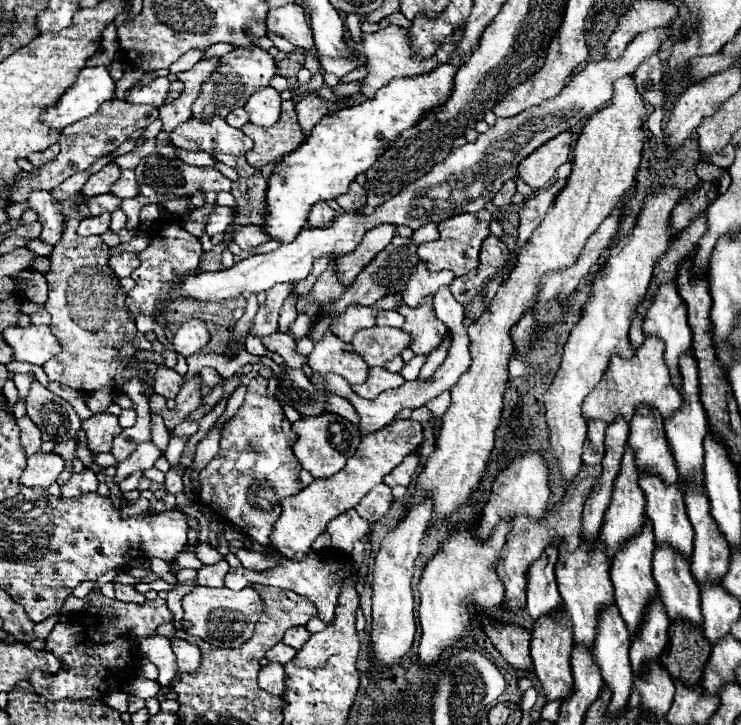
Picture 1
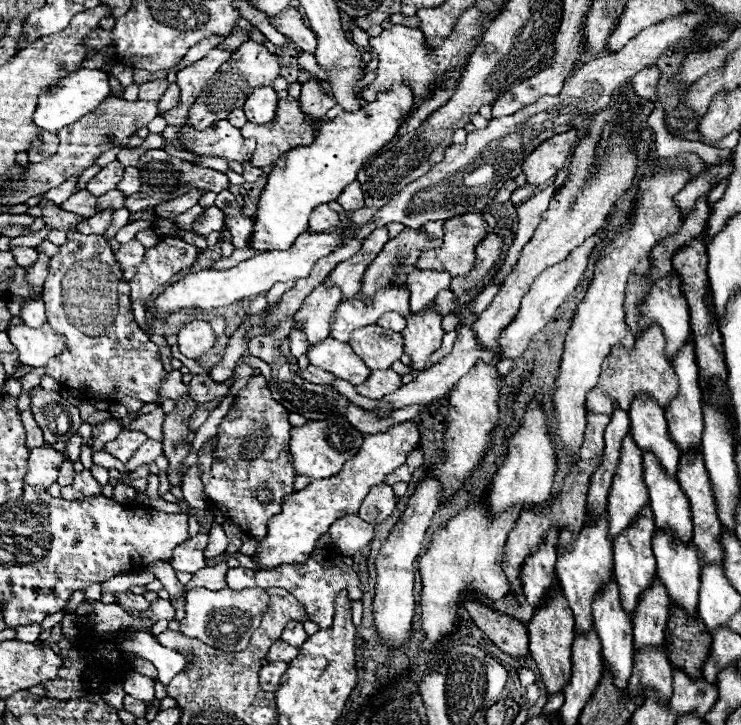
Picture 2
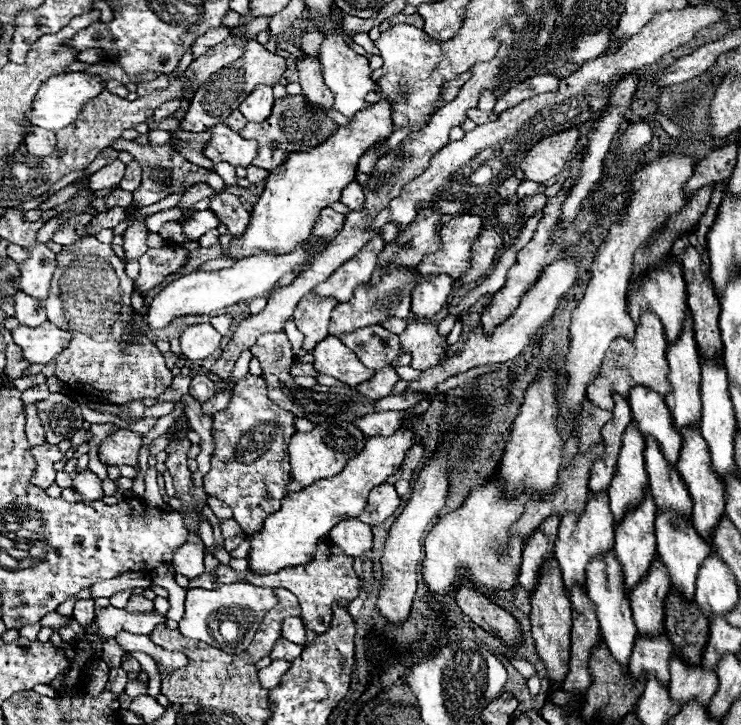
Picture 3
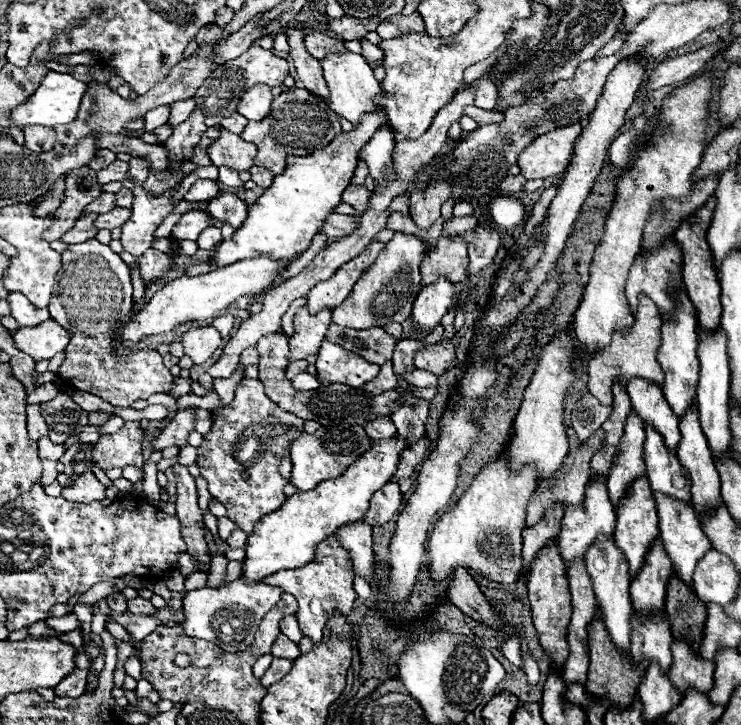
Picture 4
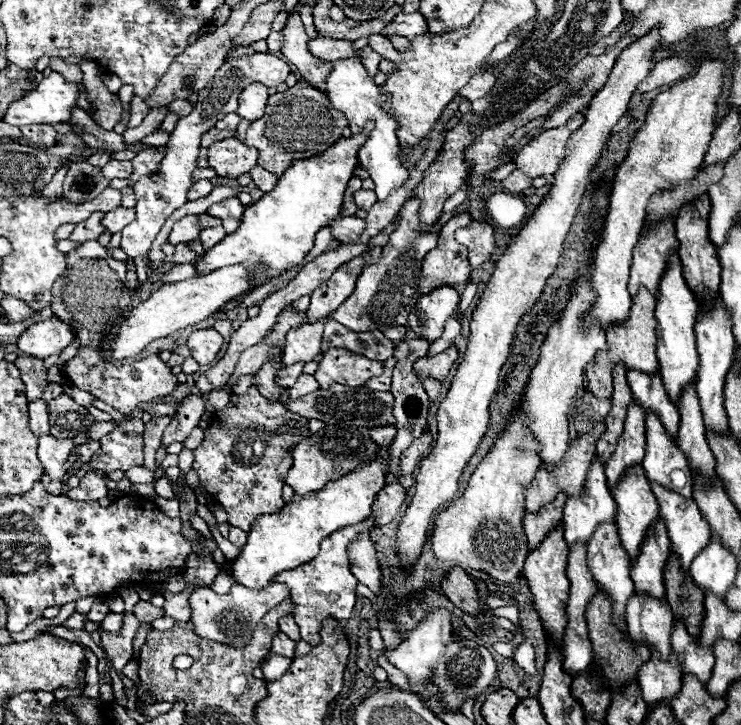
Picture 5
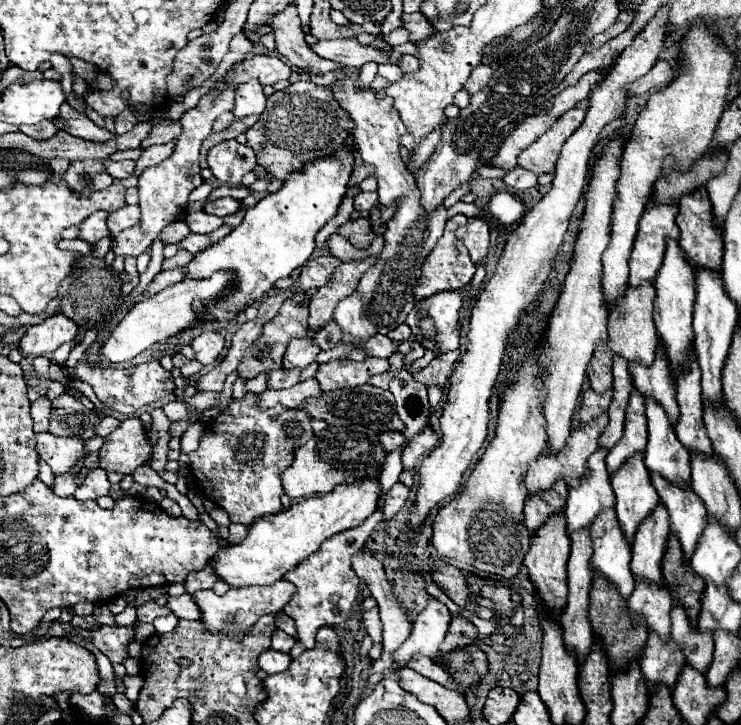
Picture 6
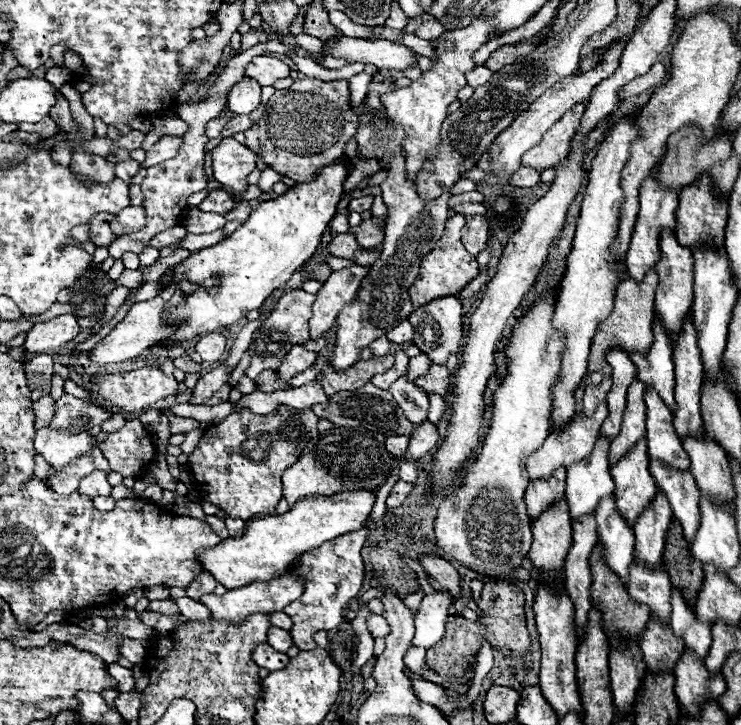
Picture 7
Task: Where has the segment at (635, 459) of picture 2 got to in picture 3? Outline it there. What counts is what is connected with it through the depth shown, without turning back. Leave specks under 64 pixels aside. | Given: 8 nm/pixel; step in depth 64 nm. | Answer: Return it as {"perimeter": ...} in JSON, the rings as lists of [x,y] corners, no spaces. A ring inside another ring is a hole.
{"perimeter":[[[632,420],[626,426],[616,472],[608,486],[610,510],[614,514],[614,524],[618,524],[624,518],[626,510],[630,506],[636,506],[644,496],[648,478],[646,478],[642,452],[644,452],[644,438],[640,436],[636,422]]]}

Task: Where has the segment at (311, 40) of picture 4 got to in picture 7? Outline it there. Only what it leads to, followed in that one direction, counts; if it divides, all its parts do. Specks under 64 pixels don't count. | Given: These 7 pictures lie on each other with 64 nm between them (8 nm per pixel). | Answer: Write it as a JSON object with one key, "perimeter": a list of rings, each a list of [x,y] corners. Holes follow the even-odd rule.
{"perimeter":[[[344,36],[340,42],[334,44],[330,50],[322,50],[324,56],[340,56],[348,62],[366,62],[374,64],[382,70],[408,70],[410,66],[418,64],[416,52],[406,48],[404,44],[396,44],[390,40],[362,40],[362,38],[348,38]]]}

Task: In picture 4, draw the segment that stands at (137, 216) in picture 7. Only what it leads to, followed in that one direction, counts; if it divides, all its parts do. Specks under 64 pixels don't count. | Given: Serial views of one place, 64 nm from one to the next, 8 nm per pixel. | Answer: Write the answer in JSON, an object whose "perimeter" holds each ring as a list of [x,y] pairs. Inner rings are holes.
{"perimeter":[[[114,208],[114,210],[106,212],[106,214],[100,214],[98,220],[94,222],[94,226],[100,228],[100,230],[102,230],[102,228],[114,230],[114,228],[124,226],[124,224],[130,220],[130,216],[132,216],[132,210],[130,210],[130,208]]]}

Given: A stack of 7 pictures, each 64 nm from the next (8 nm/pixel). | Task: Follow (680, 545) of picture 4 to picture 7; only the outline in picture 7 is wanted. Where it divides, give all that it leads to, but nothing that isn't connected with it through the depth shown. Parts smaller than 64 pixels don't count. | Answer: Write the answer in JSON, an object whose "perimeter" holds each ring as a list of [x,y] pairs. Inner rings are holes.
{"perimeter":[[[650,462],[650,472],[656,478],[658,488],[668,496],[674,516],[680,520],[684,536],[692,542],[700,526],[700,490],[690,470],[672,470],[664,462]]]}

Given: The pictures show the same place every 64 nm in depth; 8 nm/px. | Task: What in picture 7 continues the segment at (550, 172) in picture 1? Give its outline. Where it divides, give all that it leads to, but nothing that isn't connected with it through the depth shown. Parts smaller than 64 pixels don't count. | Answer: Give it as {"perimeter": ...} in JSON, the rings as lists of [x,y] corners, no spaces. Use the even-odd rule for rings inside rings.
{"perimeter":[[[582,102],[572,106],[572,110],[568,110],[568,114],[564,114],[564,118],[544,134],[542,142],[522,156],[522,164],[536,170],[558,166],[570,154],[572,138],[580,132],[584,108]]]}

